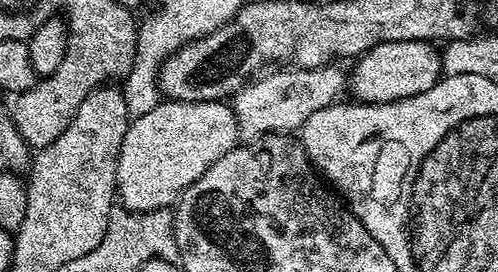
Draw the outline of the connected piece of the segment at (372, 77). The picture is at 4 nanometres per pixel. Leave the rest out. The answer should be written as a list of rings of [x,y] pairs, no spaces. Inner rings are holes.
[[[385,40],[383,44],[375,44],[357,61],[358,73],[355,74],[354,80],[362,91],[363,101],[366,104],[385,106],[396,100],[406,100],[420,92],[427,92],[440,79],[440,56],[437,51],[434,53],[434,48],[433,43],[425,40]]]

